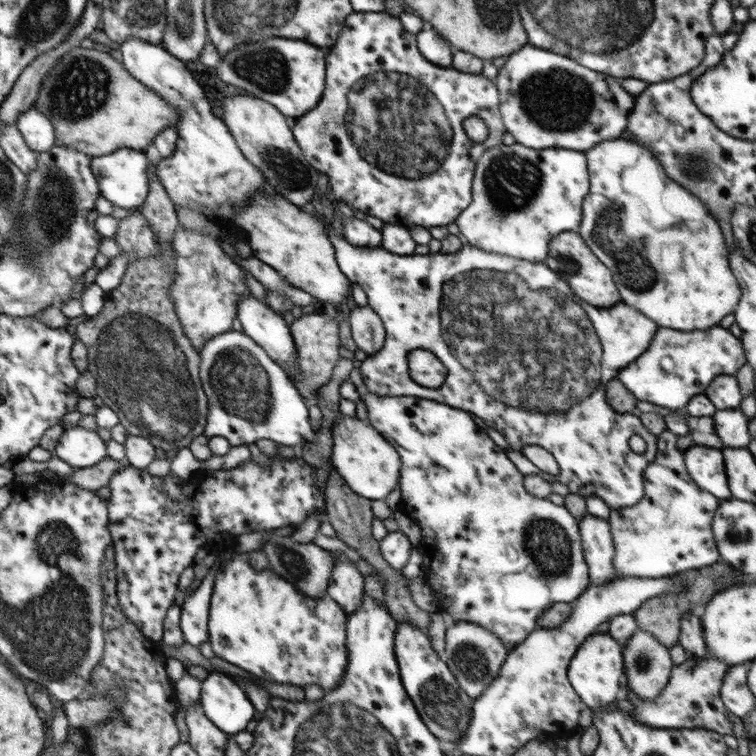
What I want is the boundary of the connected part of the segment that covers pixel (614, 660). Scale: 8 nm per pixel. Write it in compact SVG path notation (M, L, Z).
M600 630L587 636L578 647L574 658L569 662L567 676L585 707L597 713L602 712L603 707L615 704L623 695L624 673L623 647L606 631Z

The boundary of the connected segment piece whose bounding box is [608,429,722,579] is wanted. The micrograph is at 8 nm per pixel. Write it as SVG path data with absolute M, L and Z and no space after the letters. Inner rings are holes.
M666 429L657 436L657 453L654 460L644 469L644 497L634 506L611 509L609 526L614 541L614 567L616 577L640 577L657 579L674 574L710 566L721 559L712 532L714 512L722 500L698 487L688 475L684 464L684 450L676 447L679 436Z

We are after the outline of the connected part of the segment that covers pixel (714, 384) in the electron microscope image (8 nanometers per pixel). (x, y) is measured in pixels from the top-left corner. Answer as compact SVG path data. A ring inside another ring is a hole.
M735 375L716 376L704 393L718 410L739 408L743 399Z

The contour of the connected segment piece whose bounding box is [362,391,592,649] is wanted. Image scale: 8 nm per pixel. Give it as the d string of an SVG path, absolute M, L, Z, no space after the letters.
M368 391L362 396L362 400L368 408L367 415L374 430L378 430L386 438L386 442L394 446L394 450L400 456L401 509L408 518L412 518L420 526L422 539L416 548L423 556L423 578L434 590L438 591L439 612L443 612L449 622L464 620L464 622L478 624L486 630L490 630L494 636L498 636L498 640L502 640L502 644L513 649L522 640L525 641L530 632L534 632L538 628L536 620L546 612L546 609L561 602L572 604L573 600L576 600L592 584L576 518L564 505L556 505L549 498L538 498L529 494L524 488L523 478L525 476L516 468L510 457L506 455L505 450L496 445L486 430L476 424L469 412L415 396L380 396Z

